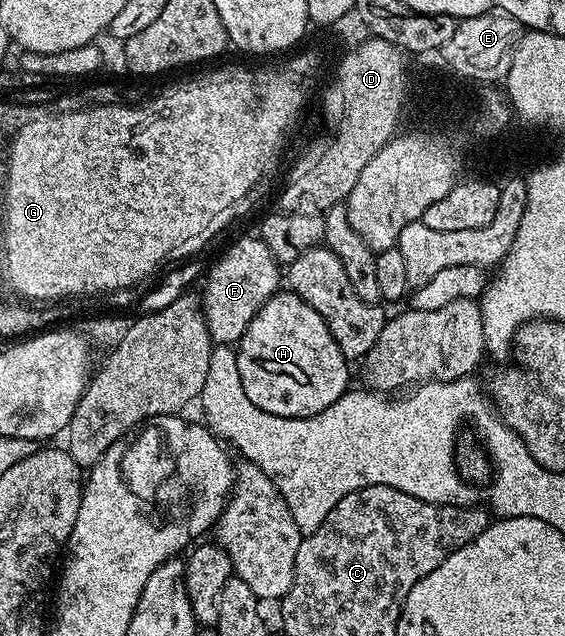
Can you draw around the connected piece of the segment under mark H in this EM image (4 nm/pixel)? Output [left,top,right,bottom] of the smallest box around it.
[236,292,351,418]

